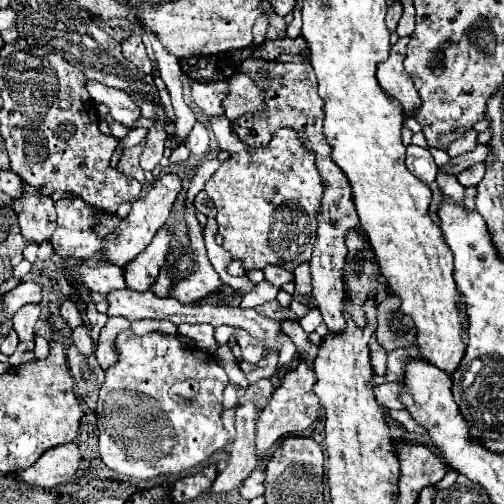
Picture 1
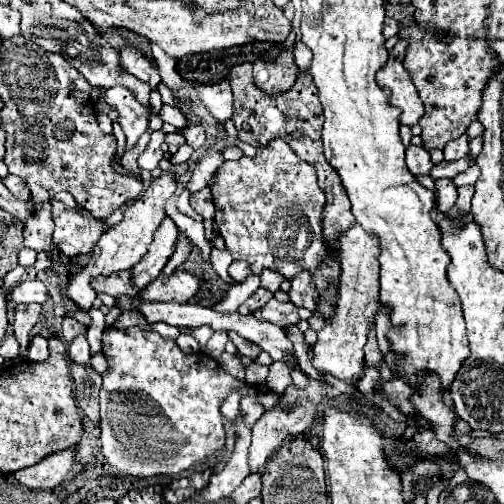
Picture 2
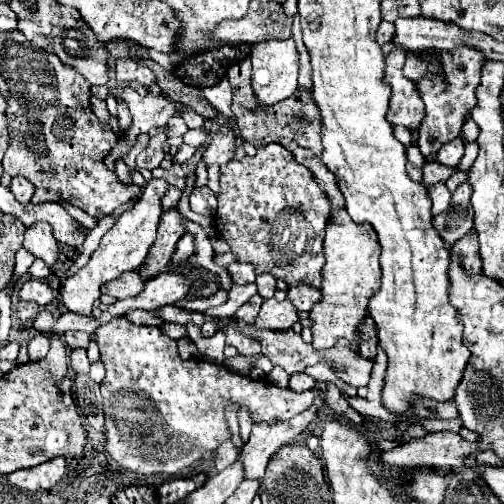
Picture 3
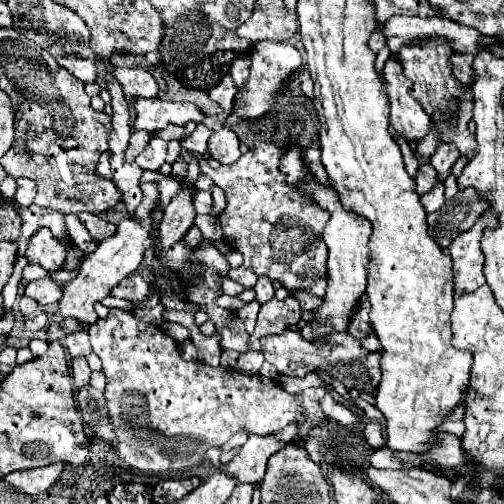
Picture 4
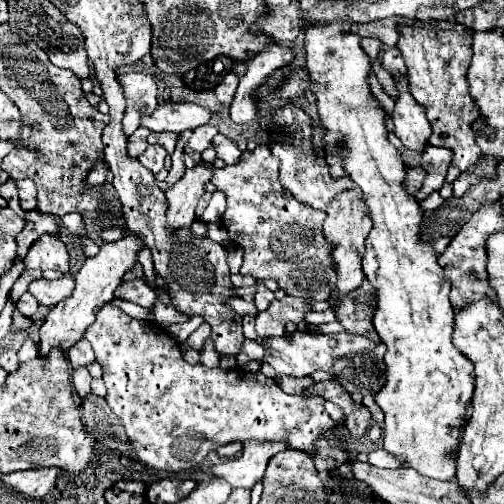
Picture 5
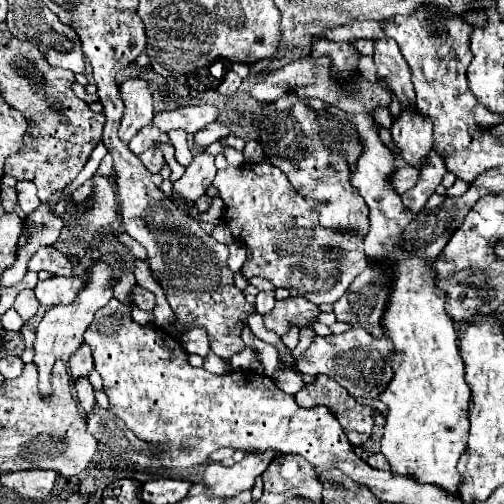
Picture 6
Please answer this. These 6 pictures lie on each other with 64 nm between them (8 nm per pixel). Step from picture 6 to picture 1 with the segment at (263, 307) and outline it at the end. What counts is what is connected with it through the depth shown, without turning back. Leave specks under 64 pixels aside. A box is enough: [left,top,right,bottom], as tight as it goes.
[264,264,294,286]

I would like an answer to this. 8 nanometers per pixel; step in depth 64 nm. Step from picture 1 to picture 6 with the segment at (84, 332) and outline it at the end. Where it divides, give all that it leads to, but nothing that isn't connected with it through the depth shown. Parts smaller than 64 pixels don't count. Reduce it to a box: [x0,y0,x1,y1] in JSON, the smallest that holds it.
[74,378,94,412]

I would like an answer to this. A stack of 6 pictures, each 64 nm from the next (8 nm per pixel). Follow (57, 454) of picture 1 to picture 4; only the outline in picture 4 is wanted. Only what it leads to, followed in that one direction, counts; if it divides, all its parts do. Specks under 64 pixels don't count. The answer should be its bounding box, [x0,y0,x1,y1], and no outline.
[4,462,64,496]

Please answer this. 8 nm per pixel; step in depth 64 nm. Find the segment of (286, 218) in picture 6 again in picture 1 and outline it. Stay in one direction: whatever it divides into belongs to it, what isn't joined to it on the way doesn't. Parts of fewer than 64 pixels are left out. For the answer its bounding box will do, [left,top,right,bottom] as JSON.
[204,116,322,270]

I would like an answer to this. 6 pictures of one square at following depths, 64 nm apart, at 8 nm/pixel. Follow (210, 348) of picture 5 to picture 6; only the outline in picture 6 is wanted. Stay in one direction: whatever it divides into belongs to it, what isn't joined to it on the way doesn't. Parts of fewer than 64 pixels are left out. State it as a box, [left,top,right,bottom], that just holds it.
[204,350,228,374]

